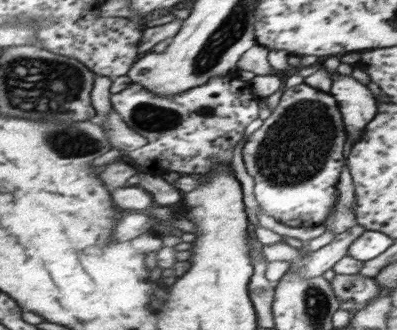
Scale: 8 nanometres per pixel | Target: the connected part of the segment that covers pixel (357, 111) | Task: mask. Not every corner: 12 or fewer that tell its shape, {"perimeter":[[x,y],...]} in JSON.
{"perimeter":[[337,59],[323,67],[331,77],[350,143],[363,133],[377,107],[365,85],[339,75]]}

